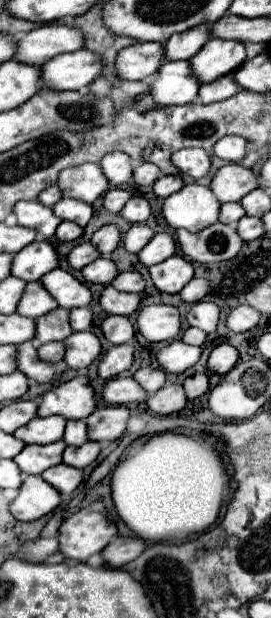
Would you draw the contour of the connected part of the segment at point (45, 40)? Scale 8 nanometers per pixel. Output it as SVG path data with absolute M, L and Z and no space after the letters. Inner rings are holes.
M43 25L17 41L17 61L41 67L59 53L83 49L83 31L69 25Z

